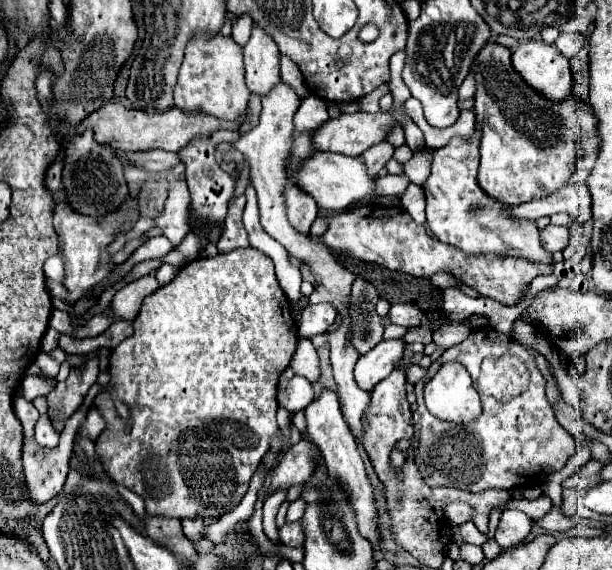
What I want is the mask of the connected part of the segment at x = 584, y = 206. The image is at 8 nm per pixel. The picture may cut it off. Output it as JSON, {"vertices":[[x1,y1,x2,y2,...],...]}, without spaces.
{"vertices":[[567,184,565,188,549,194,547,198,531,200,527,204,511,206,507,214,517,220,537,220,541,216,553,216,557,212,567,212,571,220,589,222,591,220,591,194,587,184]]}

